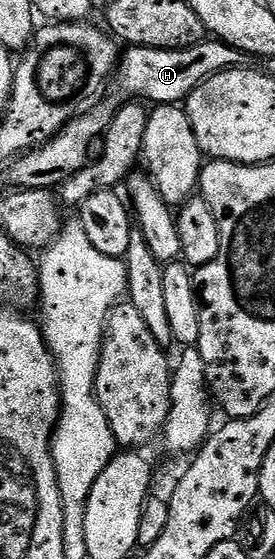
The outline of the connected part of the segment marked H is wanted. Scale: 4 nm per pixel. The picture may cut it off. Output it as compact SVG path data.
M204 40L189 48L158 50L148 46L127 46L113 75L113 86L124 90L127 96L155 106L173 106L186 103L187 97L205 80L226 70L248 65L248 55L234 50L228 42Z

